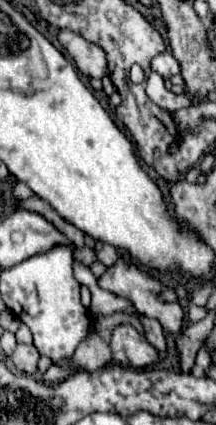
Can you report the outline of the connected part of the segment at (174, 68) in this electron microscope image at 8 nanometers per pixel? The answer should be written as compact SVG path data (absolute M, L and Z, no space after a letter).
M163 51L157 57L153 57L151 61L151 71L159 73L163 79L169 79L171 75L181 73L181 63L173 57L171 51Z

